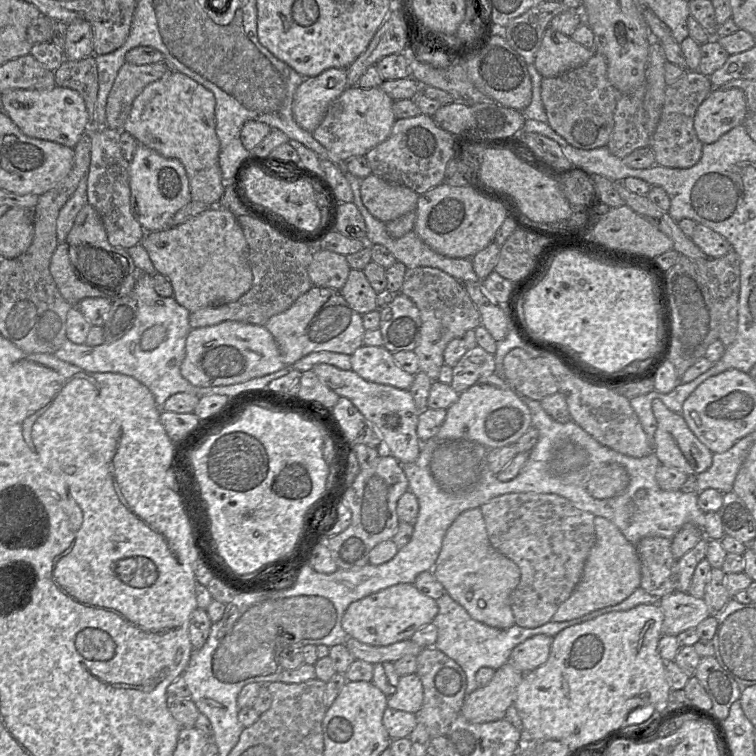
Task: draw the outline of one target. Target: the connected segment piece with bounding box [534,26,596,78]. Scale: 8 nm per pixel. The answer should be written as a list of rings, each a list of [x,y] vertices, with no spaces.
[[[549,26],[536,52],[534,64],[544,78],[551,78],[584,65],[594,53],[596,51],[585,48]]]

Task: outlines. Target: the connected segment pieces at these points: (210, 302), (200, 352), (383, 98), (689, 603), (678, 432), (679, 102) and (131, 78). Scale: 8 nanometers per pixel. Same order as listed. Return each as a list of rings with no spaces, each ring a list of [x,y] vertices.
[[[219,205],[210,206],[180,225],[146,232],[141,245],[156,272],[171,283],[174,299],[190,313],[234,302],[252,287],[253,275],[243,230],[237,217]]]
[[[225,321],[190,330],[180,372],[193,386],[207,388],[244,383],[284,367],[278,345],[264,326]]]
[[[357,85],[347,87],[345,91],[330,105],[321,123],[312,132],[312,136],[329,151],[330,153],[329,161],[333,162],[336,165],[344,164],[344,171],[345,171],[345,162],[347,160],[353,157],[357,157],[357,156],[365,156],[369,150],[371,150],[372,148],[380,144],[381,142],[385,141],[390,136],[392,127],[396,121],[396,117],[392,110],[393,103],[394,103],[394,100],[390,96],[388,96],[380,87],[361,88]]]
[[[674,591],[660,598],[658,604],[663,612],[662,635],[677,636],[682,631],[695,628],[711,615],[711,611],[703,598],[696,598],[688,592]]]
[[[662,401],[652,402],[652,411],[657,420],[653,437],[653,451],[663,465],[677,468],[687,475],[697,475],[706,471],[712,464],[713,454],[689,429],[683,416],[669,410]]]
[[[686,70],[680,78],[666,87],[660,120],[650,140],[656,164],[668,168],[687,169],[699,162],[704,144],[695,132],[694,117],[698,107],[713,88],[709,77],[698,70]]]
[[[165,60],[143,65],[125,62],[119,69],[108,94],[107,127],[122,130],[135,98],[148,84],[159,80],[171,70]]]

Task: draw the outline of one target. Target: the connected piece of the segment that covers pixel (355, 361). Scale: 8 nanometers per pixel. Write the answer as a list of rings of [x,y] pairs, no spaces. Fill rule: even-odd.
[[[362,345],[351,355],[352,370],[368,382],[409,390],[414,375],[403,371],[383,346]]]

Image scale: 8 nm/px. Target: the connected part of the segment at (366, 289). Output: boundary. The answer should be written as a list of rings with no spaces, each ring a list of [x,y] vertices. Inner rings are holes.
[[[350,269],[347,280],[340,292],[349,306],[360,315],[378,309],[377,294],[363,270]]]

